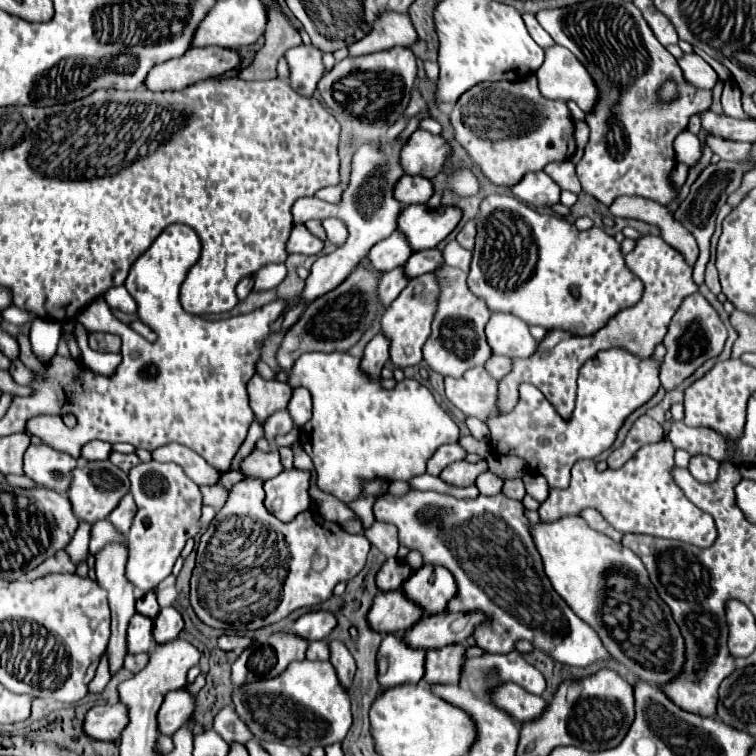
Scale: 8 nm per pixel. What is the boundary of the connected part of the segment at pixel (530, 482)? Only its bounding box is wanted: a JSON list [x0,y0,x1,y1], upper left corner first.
[523,473,549,503]

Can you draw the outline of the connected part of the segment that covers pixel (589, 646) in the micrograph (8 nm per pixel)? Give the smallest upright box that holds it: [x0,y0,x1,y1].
[373,489,611,667]

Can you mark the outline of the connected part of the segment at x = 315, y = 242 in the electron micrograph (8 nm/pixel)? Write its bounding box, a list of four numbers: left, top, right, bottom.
[287,225,323,255]

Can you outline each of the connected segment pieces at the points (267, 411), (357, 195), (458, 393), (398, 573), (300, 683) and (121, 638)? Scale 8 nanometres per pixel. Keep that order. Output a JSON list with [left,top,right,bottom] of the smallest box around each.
[[247,375,293,425],[293,143,401,301],[445,367,497,421],[377,557,411,591],[233,661,353,747],[95,543,135,673]]

